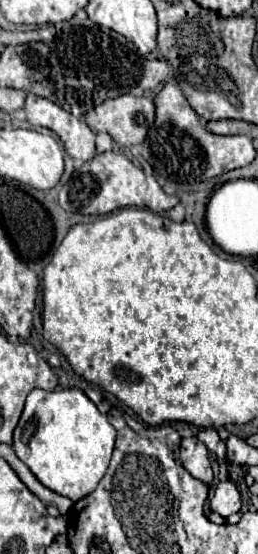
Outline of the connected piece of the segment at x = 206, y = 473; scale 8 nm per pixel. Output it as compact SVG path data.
M189 437L181 441L181 463L183 467L205 485L211 485L213 471L209 463L209 451L205 443L201 443L197 437Z

